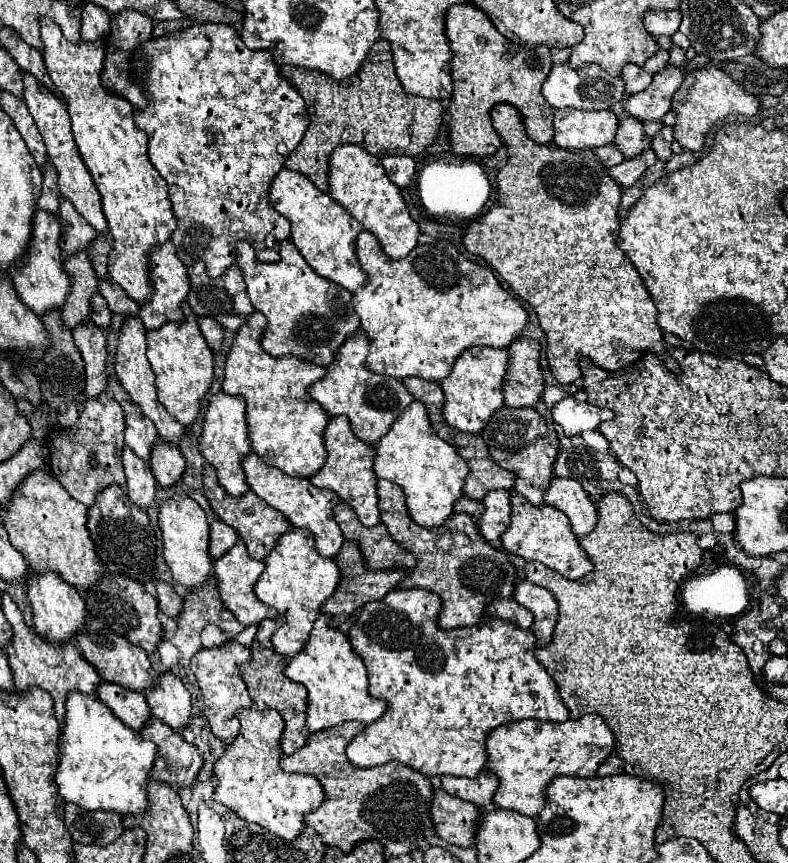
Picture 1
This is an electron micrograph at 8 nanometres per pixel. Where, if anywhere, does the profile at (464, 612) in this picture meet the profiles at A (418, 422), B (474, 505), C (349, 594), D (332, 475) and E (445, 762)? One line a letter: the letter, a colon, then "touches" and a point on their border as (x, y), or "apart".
A: touches (407, 506)
B: touches (467, 514)
C: touches (403, 579)
D: touches (378, 501)
E: touches (441, 607)

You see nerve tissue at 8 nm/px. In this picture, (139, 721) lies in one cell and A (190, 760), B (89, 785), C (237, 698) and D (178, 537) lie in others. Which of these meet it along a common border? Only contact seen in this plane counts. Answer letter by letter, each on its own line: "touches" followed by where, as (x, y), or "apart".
A: touches (146, 724)
B: touches (117, 716)
C: apart
D: apart

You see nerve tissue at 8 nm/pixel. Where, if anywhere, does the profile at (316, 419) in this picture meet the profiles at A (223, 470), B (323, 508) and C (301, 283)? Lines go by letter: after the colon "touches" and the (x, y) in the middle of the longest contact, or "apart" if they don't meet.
A: touches (245, 415)
B: touches (278, 468)
C: touches (285, 355)

